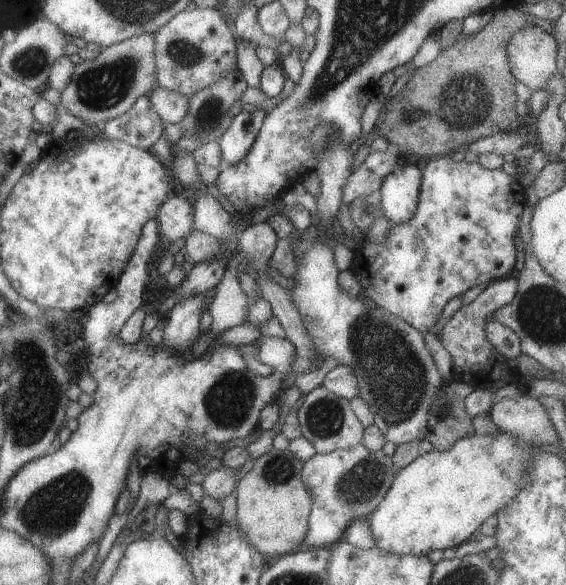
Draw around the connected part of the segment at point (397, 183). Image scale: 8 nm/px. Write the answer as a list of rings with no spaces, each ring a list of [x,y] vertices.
[[[405,162],[385,177],[379,190],[381,204],[384,215],[393,225],[409,222],[417,212],[421,181],[419,168]]]

